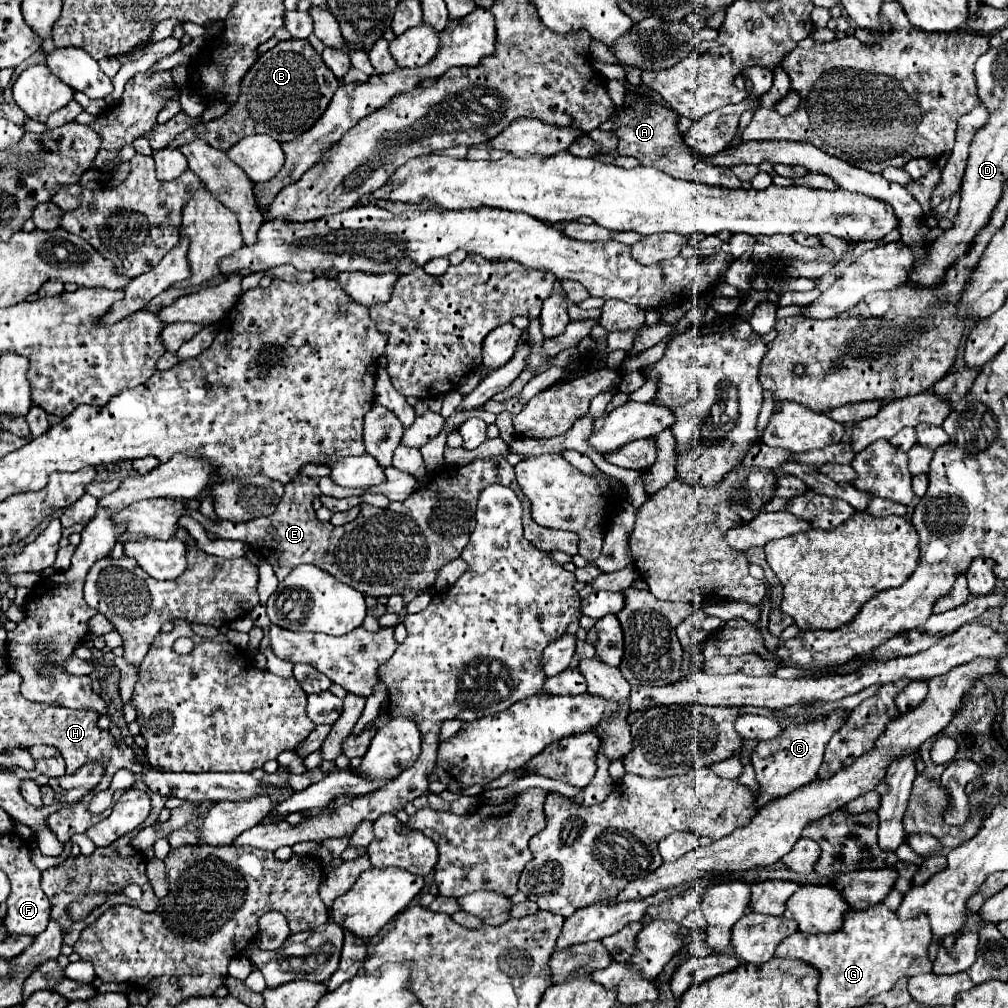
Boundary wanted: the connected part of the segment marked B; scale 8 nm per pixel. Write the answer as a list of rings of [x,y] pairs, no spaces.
[[[281,41],[279,45],[263,53],[249,69],[249,73],[241,81],[239,101],[223,117],[193,125],[185,133],[177,135],[169,143],[169,149],[179,149],[181,145],[199,137],[207,145],[225,151],[243,137],[255,133],[267,133],[279,143],[293,141],[301,133],[309,131],[311,125],[325,113],[339,85],[341,83],[337,81],[337,77],[333,77],[333,71],[323,63],[321,53],[317,53],[309,41]]]

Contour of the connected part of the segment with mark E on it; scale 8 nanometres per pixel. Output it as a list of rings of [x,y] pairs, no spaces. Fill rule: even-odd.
[[[499,455],[499,457],[475,459],[463,467],[449,467],[449,469],[441,471],[439,475],[435,475],[433,483],[427,485],[423,491],[415,491],[411,497],[407,497],[401,503],[399,501],[389,503],[389,507],[385,507],[385,509],[361,503],[359,517],[355,521],[343,525],[343,527],[333,527],[331,523],[323,523],[317,519],[315,509],[313,509],[311,499],[309,499],[309,489],[319,489],[319,479],[305,477],[305,475],[297,475],[293,481],[289,481],[285,485],[285,495],[281,497],[277,511],[269,517],[257,517],[257,519],[251,519],[247,523],[221,521],[215,525],[203,517],[199,510],[187,509],[185,515],[199,521],[207,533],[215,533],[221,539],[243,541],[249,547],[259,549],[261,555],[271,563],[277,579],[283,579],[285,575],[291,573],[291,569],[295,569],[301,563],[311,563],[311,565],[325,569],[335,579],[351,585],[353,589],[357,589],[361,593],[369,593],[375,597],[379,597],[379,595],[387,597],[391,593],[399,593],[399,589],[403,589],[401,585],[405,585],[411,591],[425,591],[425,589],[433,587],[437,571],[445,563],[457,559],[461,555],[463,547],[467,545],[469,535],[471,535],[473,525],[475,525],[475,497],[491,483],[503,483],[505,487],[515,489],[515,493],[519,495],[515,471],[507,463],[507,459]]]

